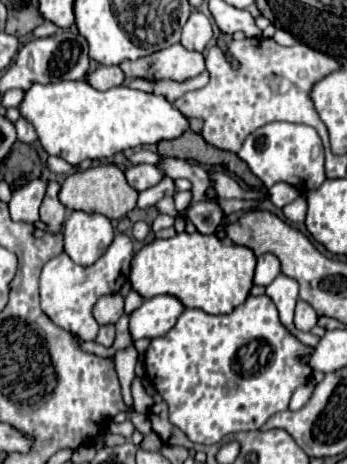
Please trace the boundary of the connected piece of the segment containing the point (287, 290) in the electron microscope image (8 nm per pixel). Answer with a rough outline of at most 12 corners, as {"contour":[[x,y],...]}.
{"contour":[[284,274],[266,286],[280,312],[280,322],[306,346],[318,342],[316,336],[294,326],[298,302],[298,282]]}

